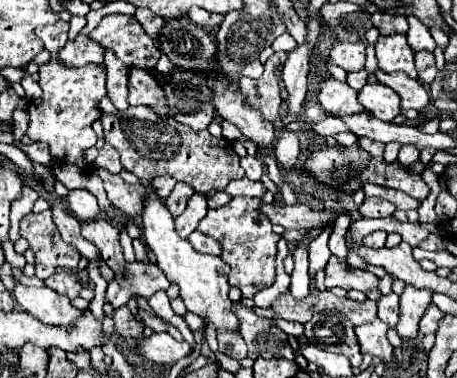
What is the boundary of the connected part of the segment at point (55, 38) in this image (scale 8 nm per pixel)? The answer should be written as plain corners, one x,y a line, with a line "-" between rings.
58,20
50,26
38,26
34,32
44,42
46,50
50,50
52,58
46,66
40,66
38,84
42,86
42,96
30,102
30,124
26,136
36,142
46,142
56,162
74,164
90,174
90,164
84,160
84,154
88,148
96,146
92,122
102,116
98,102
102,96
106,96
106,68
96,64
90,64
88,68
68,68
58,60
58,50
68,40
68,22
64,20

